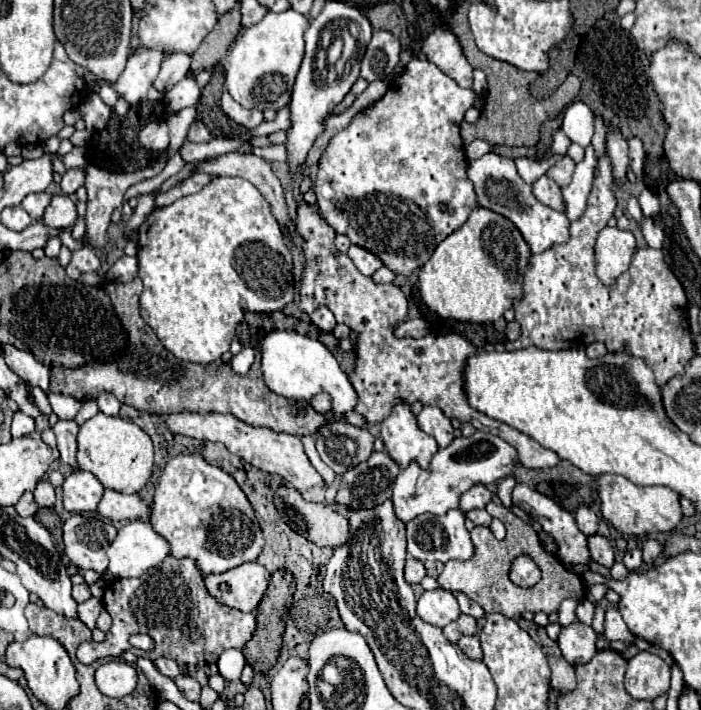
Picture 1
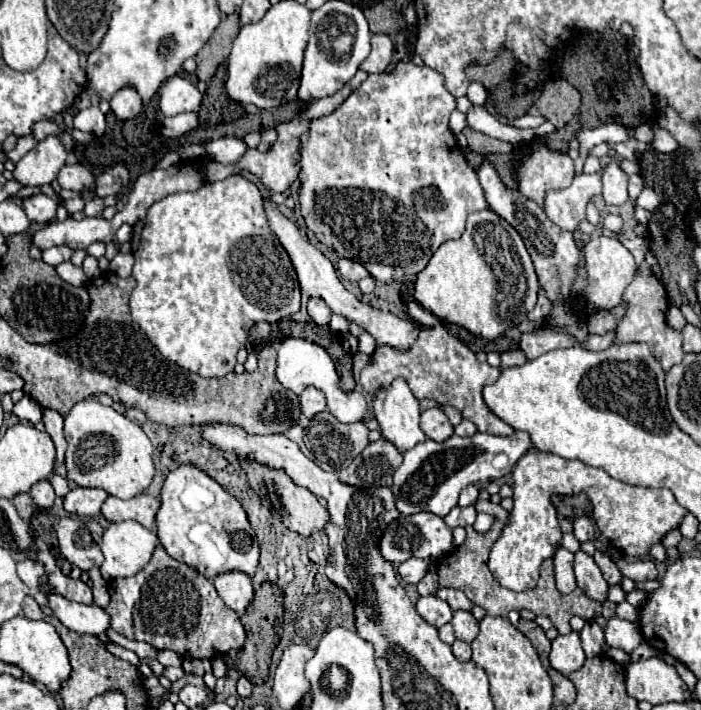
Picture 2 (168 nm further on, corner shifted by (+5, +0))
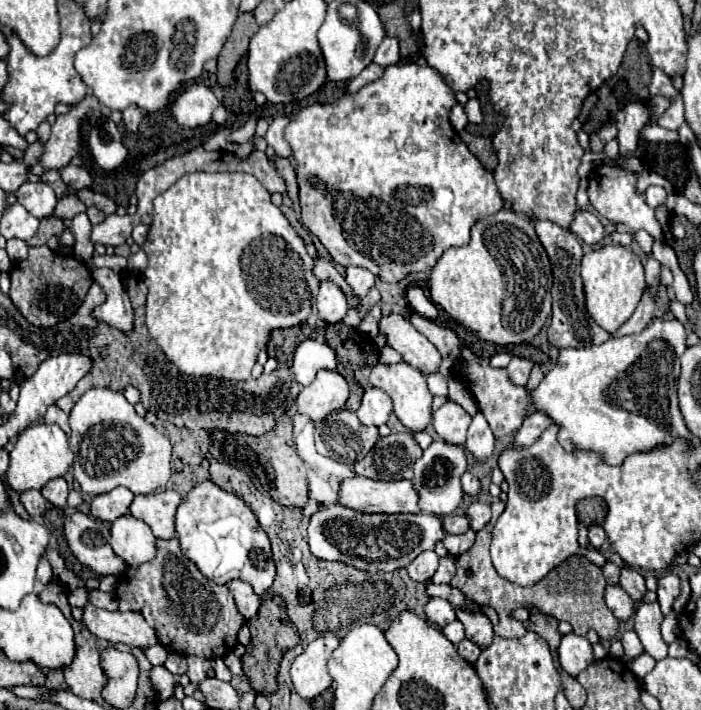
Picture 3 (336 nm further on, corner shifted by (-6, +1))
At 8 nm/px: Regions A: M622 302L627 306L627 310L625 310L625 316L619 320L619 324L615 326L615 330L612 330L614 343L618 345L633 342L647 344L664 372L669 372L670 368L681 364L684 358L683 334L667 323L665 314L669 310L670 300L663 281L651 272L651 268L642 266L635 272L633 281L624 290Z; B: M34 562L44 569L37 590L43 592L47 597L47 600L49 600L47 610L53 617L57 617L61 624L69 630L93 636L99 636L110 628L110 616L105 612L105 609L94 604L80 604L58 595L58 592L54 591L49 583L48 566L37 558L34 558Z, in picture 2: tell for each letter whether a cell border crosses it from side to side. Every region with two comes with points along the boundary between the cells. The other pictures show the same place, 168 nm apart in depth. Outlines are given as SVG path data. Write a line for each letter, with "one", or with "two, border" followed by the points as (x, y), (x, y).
A: one
B: one

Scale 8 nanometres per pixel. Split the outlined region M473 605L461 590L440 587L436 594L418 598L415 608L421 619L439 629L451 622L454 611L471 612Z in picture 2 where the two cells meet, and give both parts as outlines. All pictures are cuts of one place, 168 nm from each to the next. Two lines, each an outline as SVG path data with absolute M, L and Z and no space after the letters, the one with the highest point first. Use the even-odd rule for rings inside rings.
M440 587L436 593L441 600L445 600L446 603L449 603L451 610L454 611L467 611L471 612L473 610L473 602L467 598L467 595L461 592L461 590L457 590L455 588L445 588Z
M436 594L418 598L415 608L421 619L437 629L450 623L454 613L449 603L441 600Z

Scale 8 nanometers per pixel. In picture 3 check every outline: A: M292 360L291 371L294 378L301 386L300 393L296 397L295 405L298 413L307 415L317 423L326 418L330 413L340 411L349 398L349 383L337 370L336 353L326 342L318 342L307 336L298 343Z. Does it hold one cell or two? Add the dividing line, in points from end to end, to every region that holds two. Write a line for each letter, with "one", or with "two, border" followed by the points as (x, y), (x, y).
A: two, border (336, 370), (320, 368), (308, 384), (301, 386)

